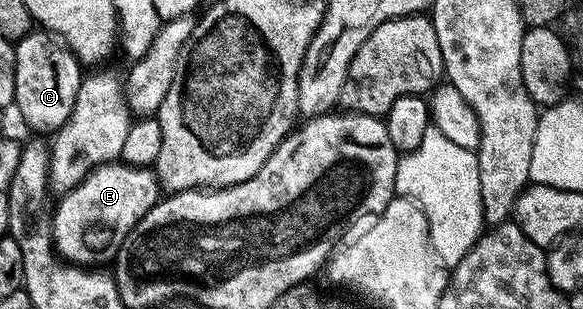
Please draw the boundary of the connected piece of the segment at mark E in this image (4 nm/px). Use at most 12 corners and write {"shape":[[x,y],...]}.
{"shape":[[98,166],[52,214],[59,258],[113,263],[158,175]]}

